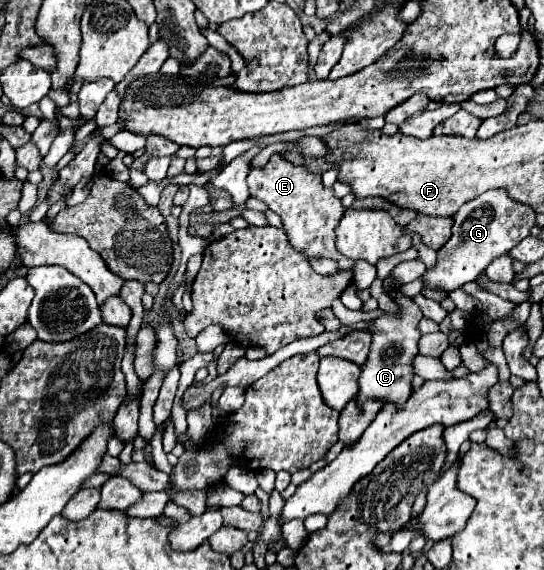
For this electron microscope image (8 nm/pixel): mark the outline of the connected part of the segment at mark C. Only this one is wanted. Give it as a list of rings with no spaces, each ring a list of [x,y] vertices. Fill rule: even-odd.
[[[401,284],[391,290],[391,296],[397,302],[399,312],[397,314],[385,312],[381,318],[371,320],[371,326],[369,326],[369,334],[373,342],[369,348],[369,356],[365,364],[361,366],[361,374],[359,374],[359,394],[357,394],[359,406],[363,406],[367,400],[379,400],[381,404],[393,404],[401,408],[409,400],[413,390],[411,388],[411,380],[415,376],[413,358],[419,354],[417,344],[421,338],[417,324],[423,318],[423,314],[419,306],[401,292]]]

